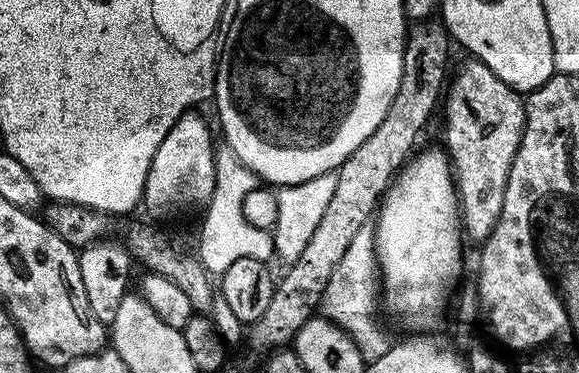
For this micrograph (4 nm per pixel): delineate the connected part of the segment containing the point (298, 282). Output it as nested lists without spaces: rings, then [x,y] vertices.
[[[423,20],[414,23],[406,33],[404,46],[403,74],[400,77],[399,89],[395,94],[395,100],[387,110],[387,115],[380,122],[379,127],[344,161],[336,171],[337,185],[332,199],[325,210],[321,222],[317,225],[309,244],[304,246],[303,254],[292,263],[285,271],[285,276],[274,285],[273,294],[262,317],[253,322],[247,330],[247,346],[251,351],[262,354],[272,353],[276,349],[282,349],[290,345],[301,330],[303,324],[308,322],[318,309],[321,300],[321,293],[326,288],[337,262],[341,260],[345,250],[351,244],[353,237],[357,235],[361,226],[367,224],[376,213],[381,197],[388,191],[393,178],[400,171],[401,167],[408,161],[411,151],[423,126],[430,118],[435,104],[440,101],[449,67],[449,46],[451,39],[448,31],[436,21]]]

